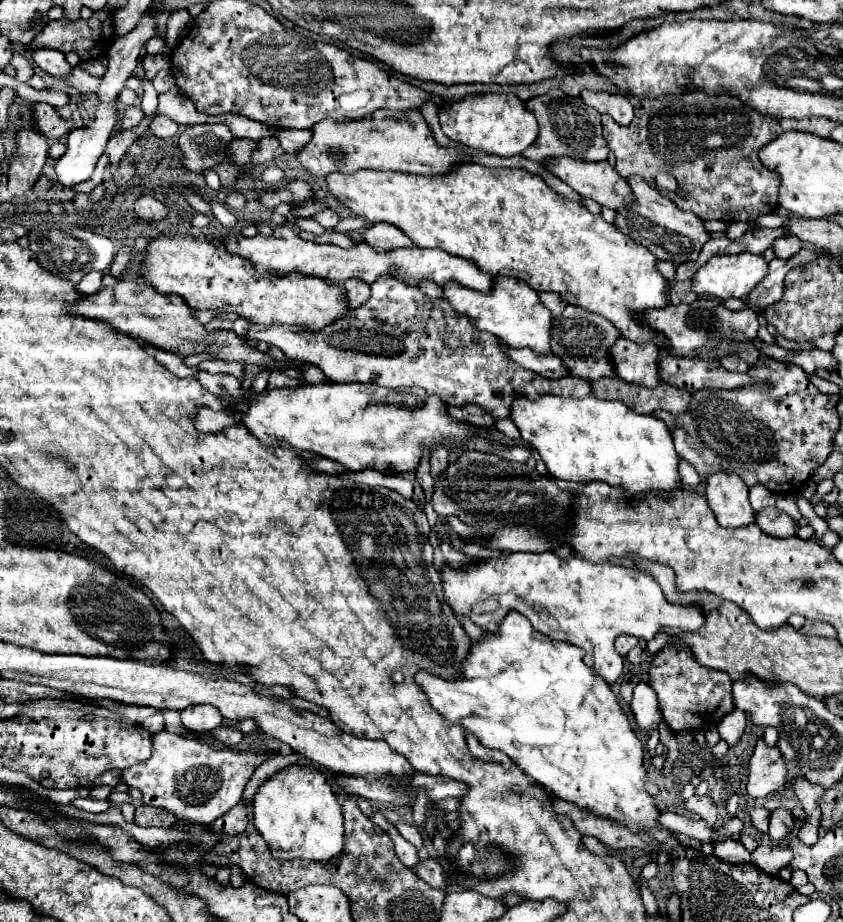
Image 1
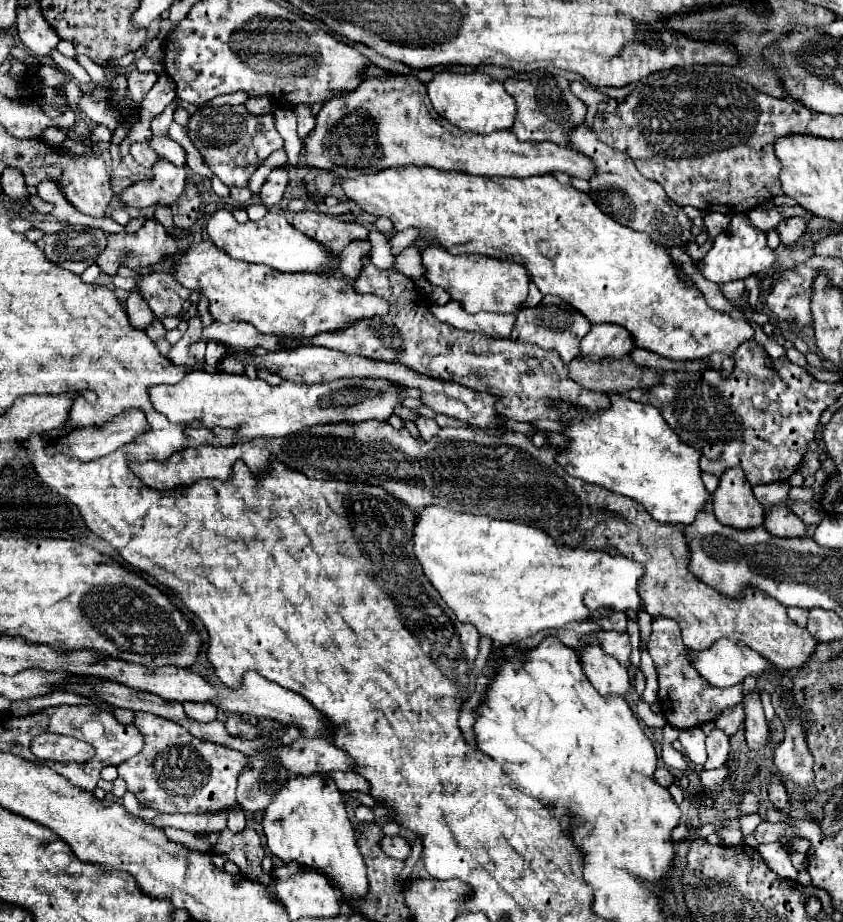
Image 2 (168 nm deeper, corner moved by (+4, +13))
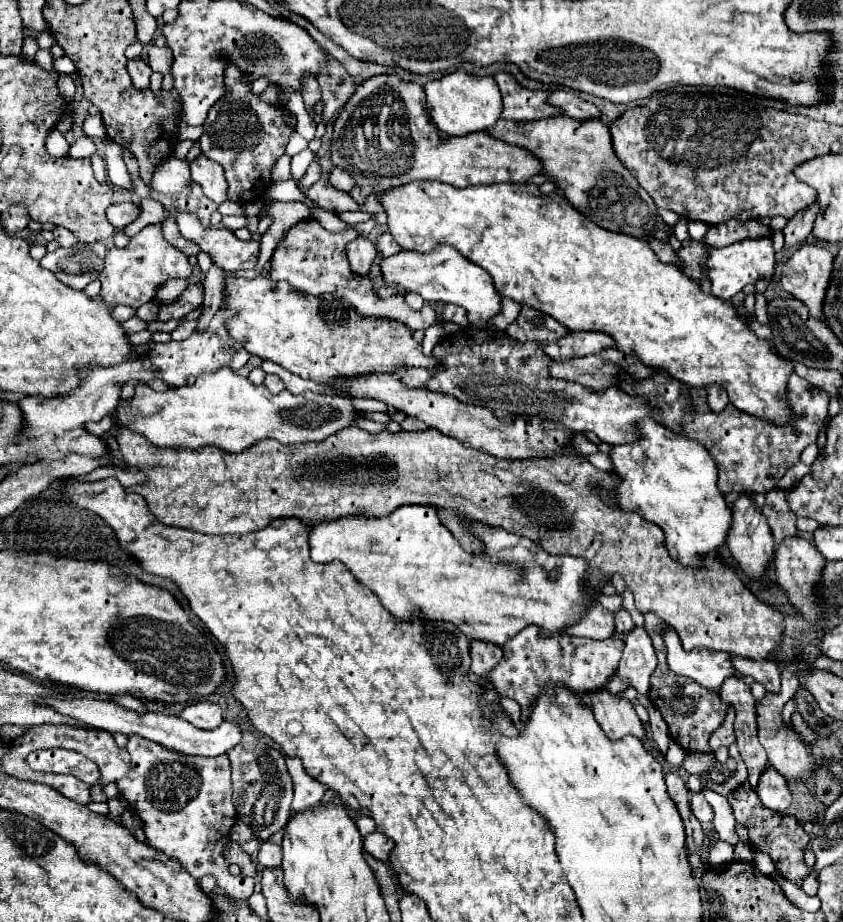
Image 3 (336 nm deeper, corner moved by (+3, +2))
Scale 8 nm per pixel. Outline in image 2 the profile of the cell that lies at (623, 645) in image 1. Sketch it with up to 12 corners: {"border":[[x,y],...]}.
{"border":[[612,611],[612,615],[600,619],[604,629],[626,631],[628,617],[624,611]]}

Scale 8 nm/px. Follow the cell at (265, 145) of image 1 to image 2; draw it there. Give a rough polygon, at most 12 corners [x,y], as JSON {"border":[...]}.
{"border":[[200,107],[188,137],[228,187],[282,147],[274,115]]}

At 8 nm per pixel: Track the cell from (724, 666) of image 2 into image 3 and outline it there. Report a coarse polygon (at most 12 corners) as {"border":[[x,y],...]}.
{"border":[[665,630],[669,668],[711,692],[739,676],[731,654],[709,648],[685,652]]}

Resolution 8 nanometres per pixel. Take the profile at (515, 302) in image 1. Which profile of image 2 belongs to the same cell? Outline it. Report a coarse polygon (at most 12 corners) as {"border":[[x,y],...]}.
{"border":[[404,229],[392,255],[426,241],[424,277],[468,313],[516,313],[528,295],[522,265],[452,255]]}

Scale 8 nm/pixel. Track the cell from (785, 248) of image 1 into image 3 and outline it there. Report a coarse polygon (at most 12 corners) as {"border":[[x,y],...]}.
{"border":[[817,204],[783,228],[785,246],[801,246],[813,230]]}

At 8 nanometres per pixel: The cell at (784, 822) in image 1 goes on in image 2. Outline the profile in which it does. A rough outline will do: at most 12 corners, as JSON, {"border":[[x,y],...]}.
{"border":[[768,781],[768,801],[776,809],[788,803],[786,787],[780,781]]}

